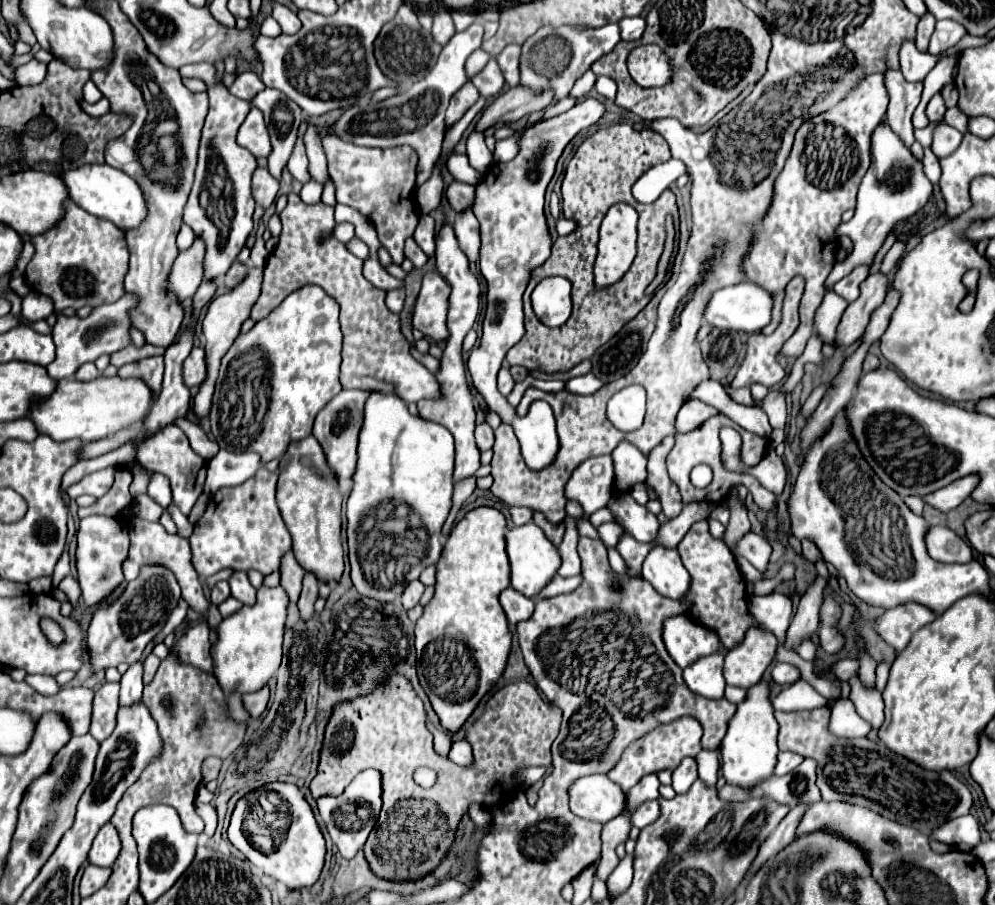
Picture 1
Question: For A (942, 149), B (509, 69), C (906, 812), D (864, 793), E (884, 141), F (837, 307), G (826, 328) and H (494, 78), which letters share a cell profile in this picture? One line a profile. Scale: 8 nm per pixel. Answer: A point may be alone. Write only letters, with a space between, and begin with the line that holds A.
A
B
C D
E
F G
H

